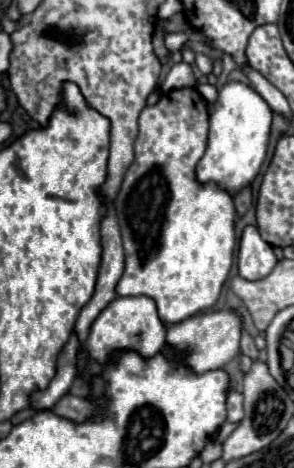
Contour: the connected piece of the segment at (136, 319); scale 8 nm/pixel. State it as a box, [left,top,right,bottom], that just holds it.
[86,296,166,366]

